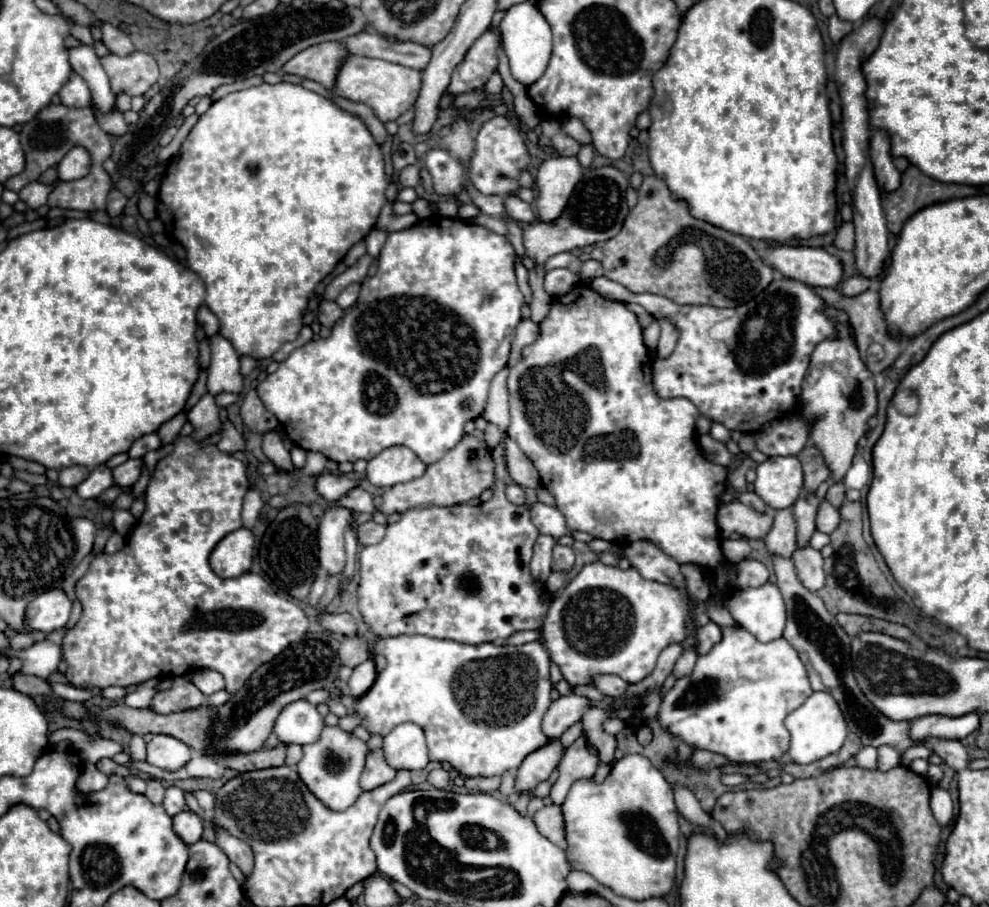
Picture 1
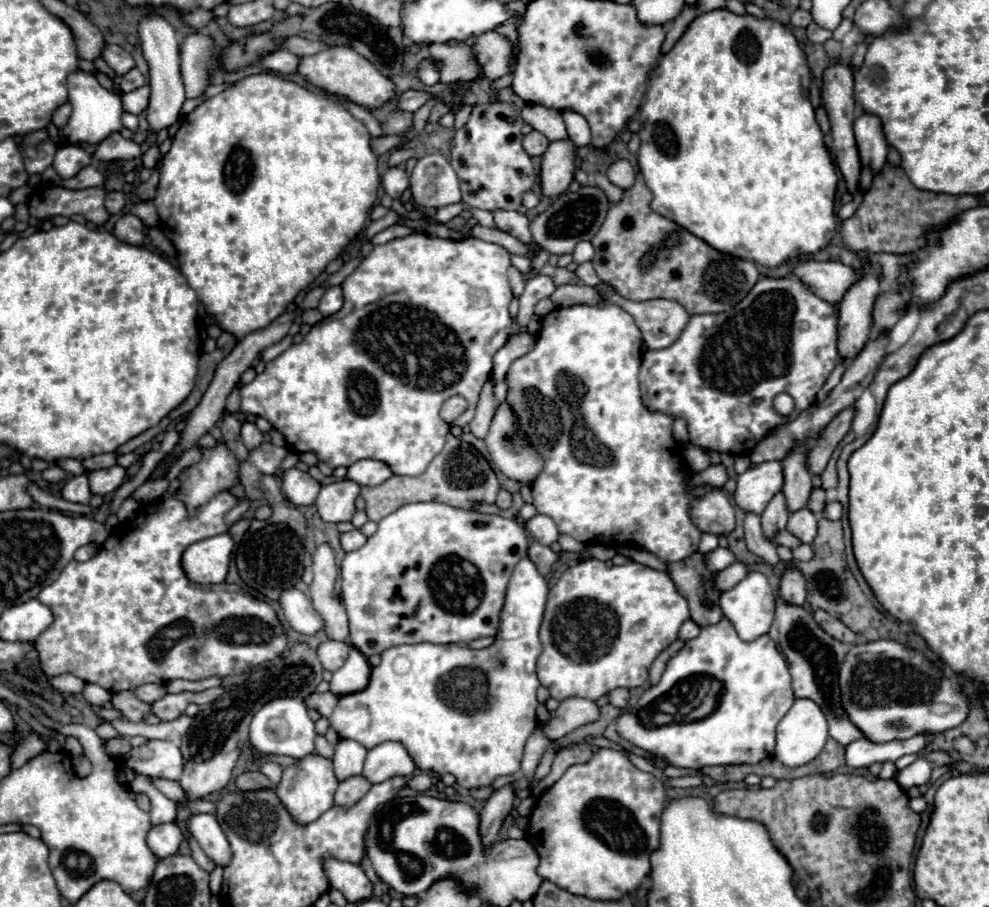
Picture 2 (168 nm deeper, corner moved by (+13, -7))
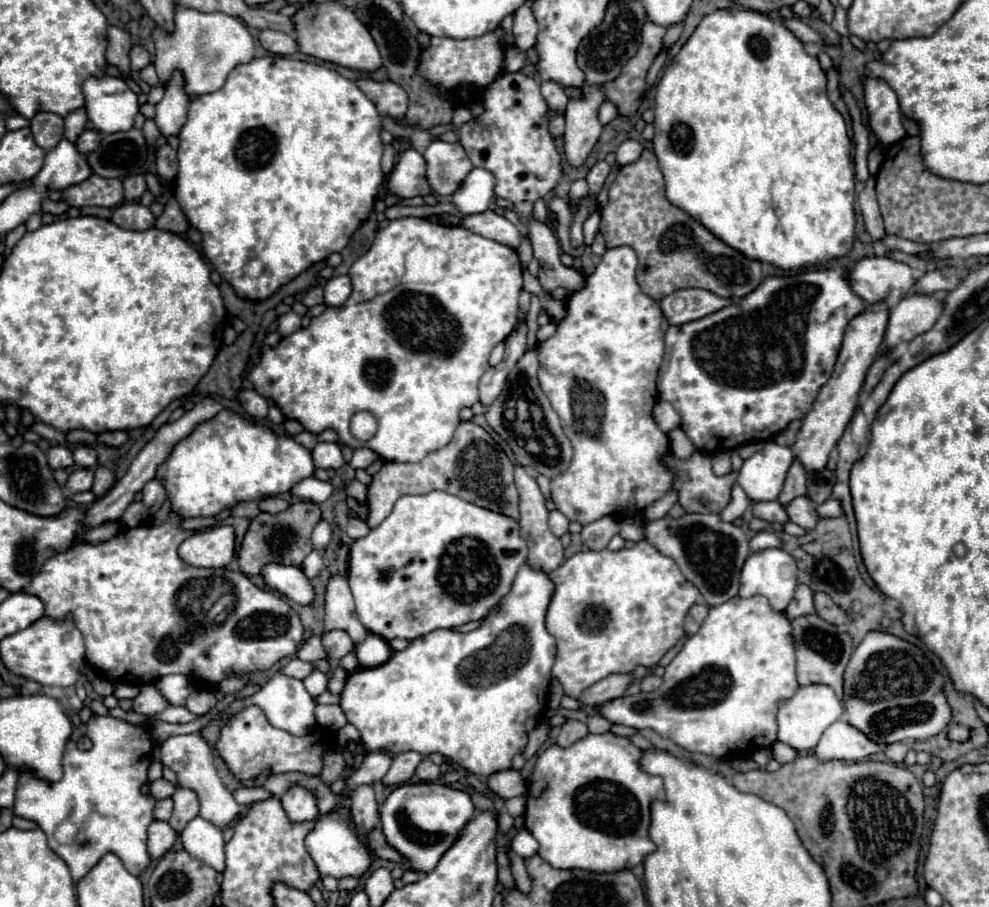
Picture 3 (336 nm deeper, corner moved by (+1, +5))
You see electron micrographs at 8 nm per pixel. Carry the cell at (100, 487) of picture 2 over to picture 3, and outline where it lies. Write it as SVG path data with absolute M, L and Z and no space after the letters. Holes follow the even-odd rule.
M98 466L98 468L94 470L92 492L94 492L96 496L102 496L102 494L106 494L106 492L112 488L112 484L114 484L114 474L108 472L108 470L104 470L102 466Z

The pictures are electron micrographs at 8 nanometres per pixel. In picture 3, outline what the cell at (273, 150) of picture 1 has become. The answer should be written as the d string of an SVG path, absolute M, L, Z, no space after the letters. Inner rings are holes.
M266 56L256 58L248 64L238 64L228 76L228 82L210 94L202 94L190 102L188 122L180 132L180 148L178 148L178 176L174 180L174 196L180 202L188 222L204 234L204 254L216 266L220 276L234 286L234 290L248 300L264 300L272 296L282 284L296 278L300 272L310 268L316 262L322 262L332 252L340 252L354 230L370 216L374 200L378 196L378 186L384 182L384 172L380 166L384 144L380 140L382 120L370 98L348 78L340 76L336 70L314 62L292 60L284 56ZM250 260L256 260L256 266L246 266Z

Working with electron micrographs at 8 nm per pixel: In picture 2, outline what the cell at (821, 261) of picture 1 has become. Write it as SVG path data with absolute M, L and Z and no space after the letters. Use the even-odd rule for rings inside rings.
M802 260L794 264L792 274L802 280L810 292L818 298L834 304L840 302L848 286L856 280L856 270L844 266L842 262L818 262L818 260Z

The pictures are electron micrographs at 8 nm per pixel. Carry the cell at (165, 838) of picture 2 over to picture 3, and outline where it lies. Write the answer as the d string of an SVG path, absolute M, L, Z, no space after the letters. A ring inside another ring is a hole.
M154 820L148 828L148 856L152 860L158 860L160 856L164 856L172 844L176 842L176 832L170 828L168 822L162 820Z

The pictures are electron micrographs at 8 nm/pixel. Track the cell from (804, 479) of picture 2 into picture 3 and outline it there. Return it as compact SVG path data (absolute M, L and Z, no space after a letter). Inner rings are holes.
M880 304L880 308L882 310L866 310L848 324L834 372L832 372L830 380L820 388L812 410L802 420L802 428L798 432L796 444L792 446L792 452L798 456L798 460L804 464L806 470L816 472L826 466L830 450L836 446L836 442L844 434L844 430L858 406L858 394L862 390L868 368L872 366L872 362L878 356L878 348L884 338L884 330L886 330L886 322L888 322L888 306Z

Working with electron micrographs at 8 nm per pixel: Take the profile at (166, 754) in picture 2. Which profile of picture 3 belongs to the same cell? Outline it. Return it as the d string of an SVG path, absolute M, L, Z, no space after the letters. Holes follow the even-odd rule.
M200 734L172 736L172 738L168 738L166 742L160 744L160 752L162 752L162 764L176 772L178 786L190 788L190 790L194 790L198 794L200 816L204 820L212 822L214 826L220 826L220 828L228 826L232 822L232 818L240 812L240 806L234 800L232 792L228 792L226 786L222 784L218 768L214 766L214 760L212 760L212 752L210 752L208 742Z

